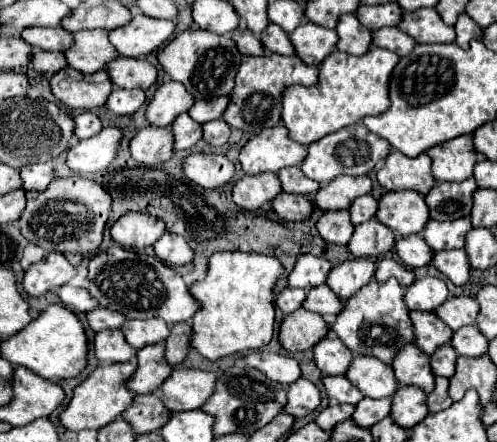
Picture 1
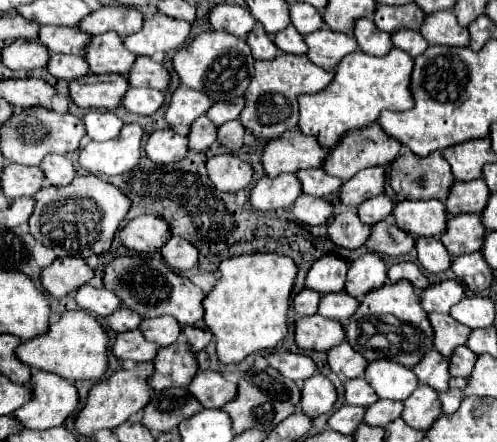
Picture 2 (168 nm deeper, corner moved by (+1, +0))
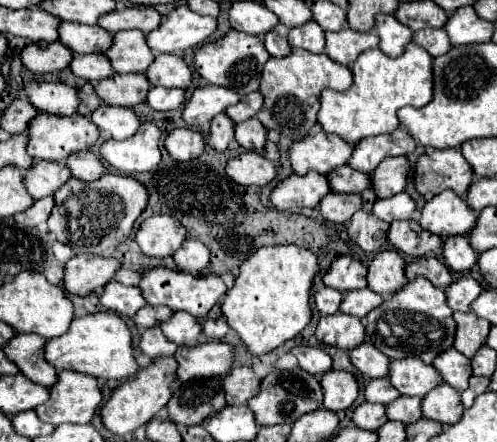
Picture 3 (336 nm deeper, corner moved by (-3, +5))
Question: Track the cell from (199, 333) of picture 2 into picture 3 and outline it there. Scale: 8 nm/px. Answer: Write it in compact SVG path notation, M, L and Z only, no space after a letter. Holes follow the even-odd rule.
M218 318L218 320L206 320L202 324L202 334L206 338L212 338L212 340L222 340L224 338L224 332L228 332L228 324L224 322L224 318Z

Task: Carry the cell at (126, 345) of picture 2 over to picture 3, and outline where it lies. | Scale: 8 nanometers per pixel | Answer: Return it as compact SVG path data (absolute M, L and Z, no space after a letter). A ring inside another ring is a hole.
M152 326L152 328L146 328L140 336L140 342L138 342L138 348L150 356L150 358L156 358L156 356L174 356L176 352L176 344L168 342L166 336L162 334L162 330L158 326Z

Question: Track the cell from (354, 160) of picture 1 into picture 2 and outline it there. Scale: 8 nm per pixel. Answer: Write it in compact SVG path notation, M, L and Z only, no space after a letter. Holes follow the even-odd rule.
M378 123L368 125L360 131L350 131L342 143L330 153L324 163L328 175L340 177L344 181L352 179L358 171L374 165L388 165L398 157L400 143L380 129Z

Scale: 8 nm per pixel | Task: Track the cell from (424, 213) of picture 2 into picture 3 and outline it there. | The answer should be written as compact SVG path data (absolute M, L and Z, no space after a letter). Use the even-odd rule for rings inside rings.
M444 190L436 196L432 196L424 208L420 210L420 220L418 224L440 236L456 236L456 234L466 234L468 228L472 228L476 222L476 214L464 206L464 200L456 196L452 190Z

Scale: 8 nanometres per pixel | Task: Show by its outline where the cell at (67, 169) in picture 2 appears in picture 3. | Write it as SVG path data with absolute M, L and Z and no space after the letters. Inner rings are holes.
M80 150L80 152L70 154L66 158L66 168L70 170L72 178L78 178L82 182L92 182L92 180L100 178L100 174L106 172L100 158L96 154L92 154L90 150Z

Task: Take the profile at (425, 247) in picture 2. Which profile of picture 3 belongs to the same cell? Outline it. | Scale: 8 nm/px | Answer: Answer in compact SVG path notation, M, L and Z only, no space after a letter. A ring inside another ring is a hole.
M464 236L446 238L442 246L442 256L444 256L446 266L456 274L468 272L476 264L476 258L478 258L478 254L468 246L468 240Z

